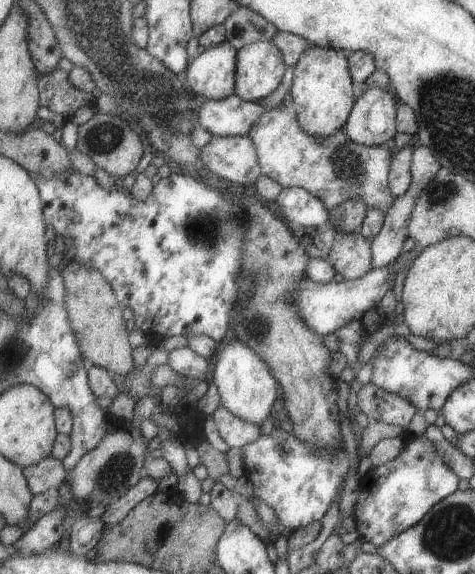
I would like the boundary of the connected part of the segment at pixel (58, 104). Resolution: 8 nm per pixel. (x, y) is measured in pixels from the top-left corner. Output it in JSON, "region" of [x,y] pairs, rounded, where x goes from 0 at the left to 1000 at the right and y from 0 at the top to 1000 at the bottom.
{"region":[[[116,120],[76,136],[82,186],[103,188],[139,213],[166,188],[198,188],[204,174],[192,162],[160,157],[141,125]]]}

